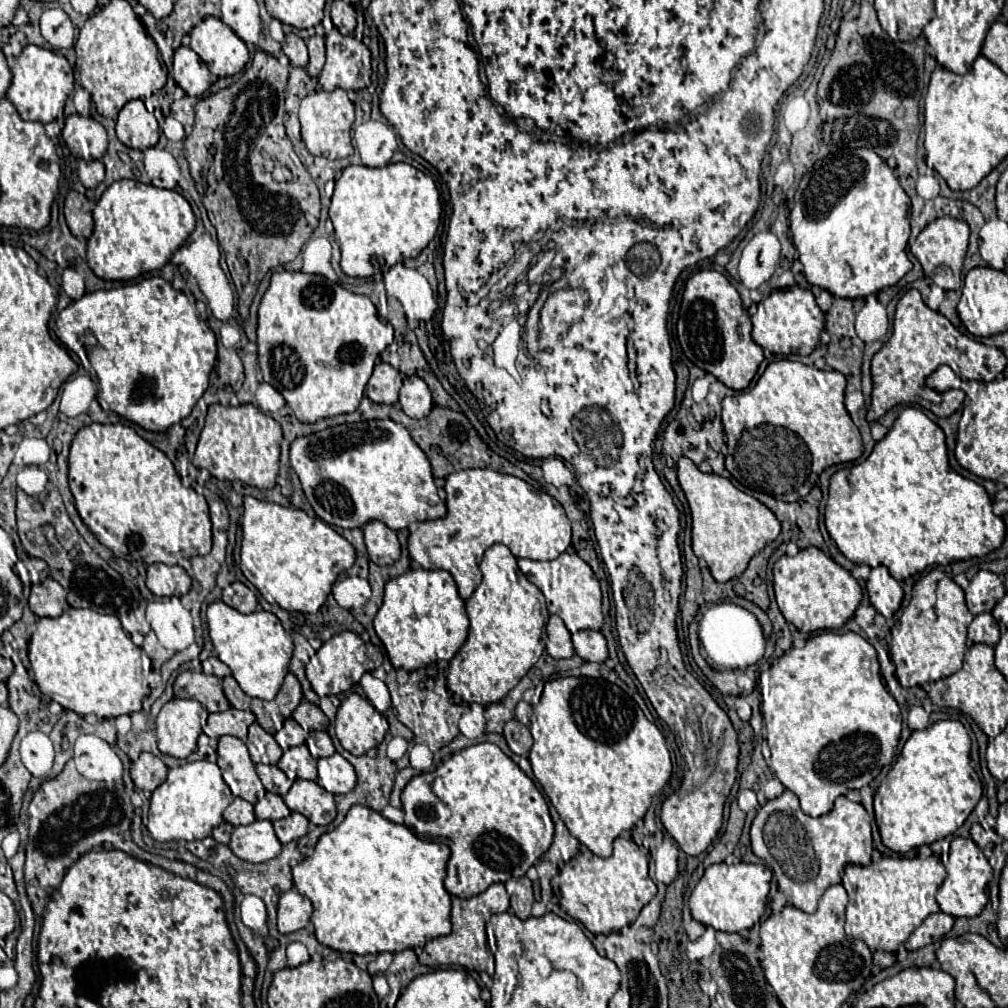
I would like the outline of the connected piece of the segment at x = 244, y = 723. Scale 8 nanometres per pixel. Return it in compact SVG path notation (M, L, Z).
M227 709L223 713L211 713L207 719L207 725L203 727L203 733L207 737L223 737L233 735L239 739L247 739L247 727L255 721L255 715L251 711L239 711L239 709Z

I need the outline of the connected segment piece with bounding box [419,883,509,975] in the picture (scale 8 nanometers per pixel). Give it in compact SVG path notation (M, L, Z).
M493 883L487 891L483 891L477 897L461 899L453 897L453 909L451 909L451 923L453 931L445 937L437 937L429 941L423 947L423 953L419 957L419 963L427 967L439 967L439 965L461 965L469 971L487 971L489 975L494 974L495 959L488 942L496 942L495 936L487 936L486 923L491 915L503 913L509 909L509 895L505 891L503 883Z

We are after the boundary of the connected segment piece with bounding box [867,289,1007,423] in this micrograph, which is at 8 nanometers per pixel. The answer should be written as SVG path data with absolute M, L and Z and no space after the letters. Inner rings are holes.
M917 289L907 291L897 303L895 319L893 319L893 335L887 345L879 353L875 353L871 361L873 373L873 393L871 407L867 411L867 421L879 421L891 407L899 403L919 405L931 411L937 417L953 415L961 403L965 393L961 389L949 389L947 393L937 393L933 387L927 387L927 377L931 377L937 367L949 365L959 379L979 379L993 381L999 373L1003 373L1007 359L1003 351L997 347L987 347L963 333L959 333L947 317L937 311L931 311Z

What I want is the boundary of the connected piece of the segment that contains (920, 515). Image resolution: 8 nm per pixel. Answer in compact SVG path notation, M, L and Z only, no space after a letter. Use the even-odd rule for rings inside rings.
M905 407L899 417L895 419L891 431L875 443L875 449L873 453L863 461L863 463L857 463L853 465L851 469L841 469L837 471L833 477L831 477L831 485L829 485L829 499L827 499L827 505L825 505L825 525L827 525L827 531L831 535L831 539L837 543L837 549L853 563L865 563L869 567L877 567L877 565L885 565L891 575L897 579L897 581L903 581L907 577L913 577L913 575L919 575L923 573L927 567L931 565L947 565L947 563L953 563L953 561L963 561L963 559L973 559L973 557L983 557L991 551L995 551L997 547L1001 547L1003 539L1005 539L1005 523L993 515L993 507L991 507L991 501L989 501L989 495L987 491L971 481L971 479L965 479L961 475L957 475L951 467L949 467L949 459L947 459L947 447L945 447L945 435L941 431L941 427L931 421L921 409L915 409L915 407Z

